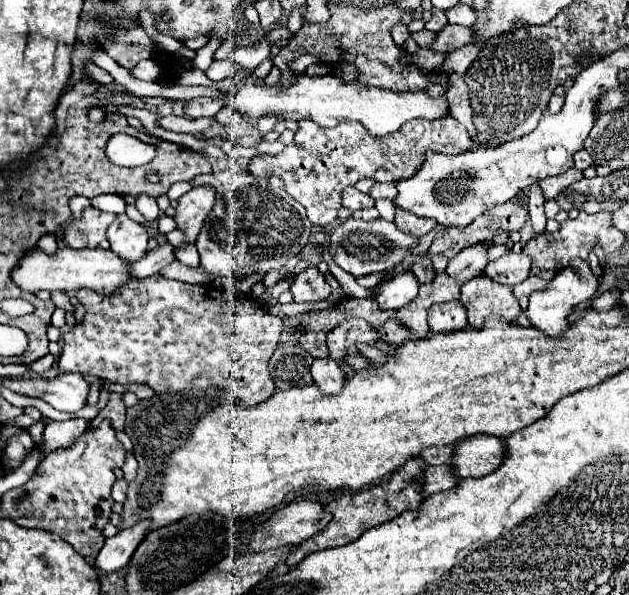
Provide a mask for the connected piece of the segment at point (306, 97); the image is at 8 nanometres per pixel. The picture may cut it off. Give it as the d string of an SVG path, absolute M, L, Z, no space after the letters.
M305 73L297 75L297 81L289 87L283 89L281 85L267 87L261 83L247 83L243 85L237 93L227 95L225 99L213 99L213 97L197 97L185 103L185 113L189 117L215 117L217 111L223 105L231 105L241 113L247 113L249 117L263 117L267 113L279 115L283 119L311 119L319 123L321 127L337 127L339 123L347 121L359 121L363 123L371 135L383 137L389 133L395 133L405 121L411 119L439 119L447 115L447 99L431 99L425 91L417 93L393 93L393 91L383 91L377 87L363 87L361 83L341 83L339 77L325 75L325 77L307 77Z

